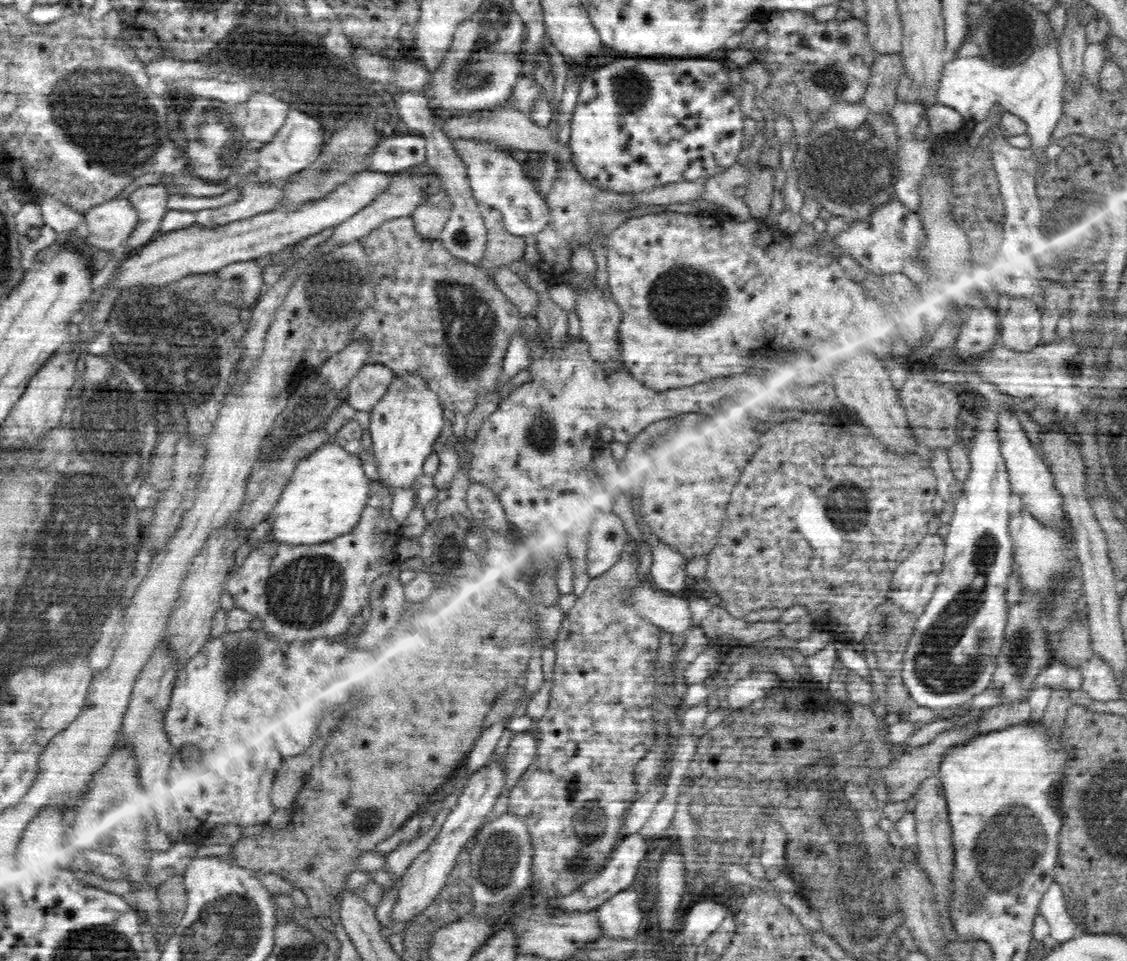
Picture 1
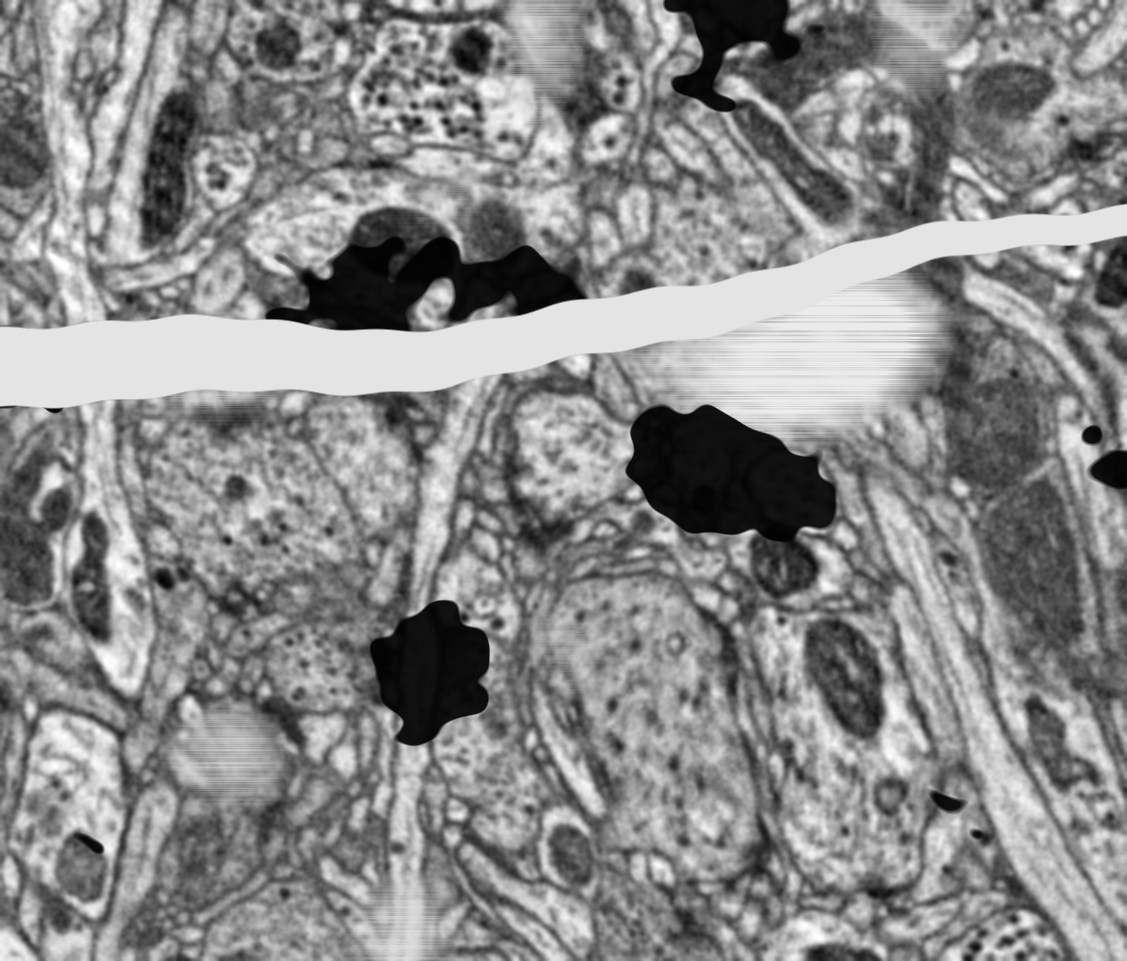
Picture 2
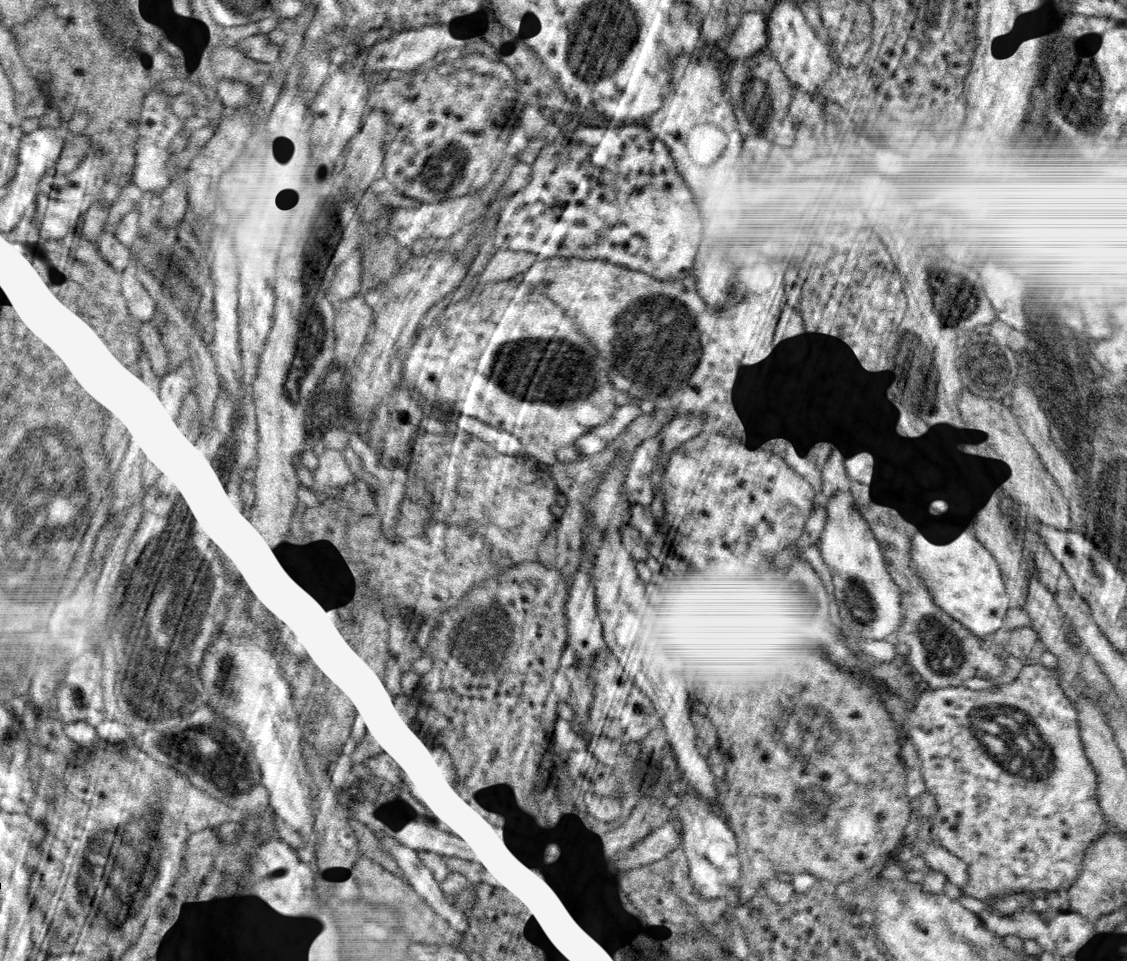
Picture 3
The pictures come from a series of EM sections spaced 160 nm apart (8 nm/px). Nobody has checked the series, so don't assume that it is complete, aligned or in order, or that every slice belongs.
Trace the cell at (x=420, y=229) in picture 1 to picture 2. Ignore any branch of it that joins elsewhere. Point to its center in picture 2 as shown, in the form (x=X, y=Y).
(x=659, y=167)

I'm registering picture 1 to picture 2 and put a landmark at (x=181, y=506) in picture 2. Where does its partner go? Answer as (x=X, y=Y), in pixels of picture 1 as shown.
(x=897, y=530)

